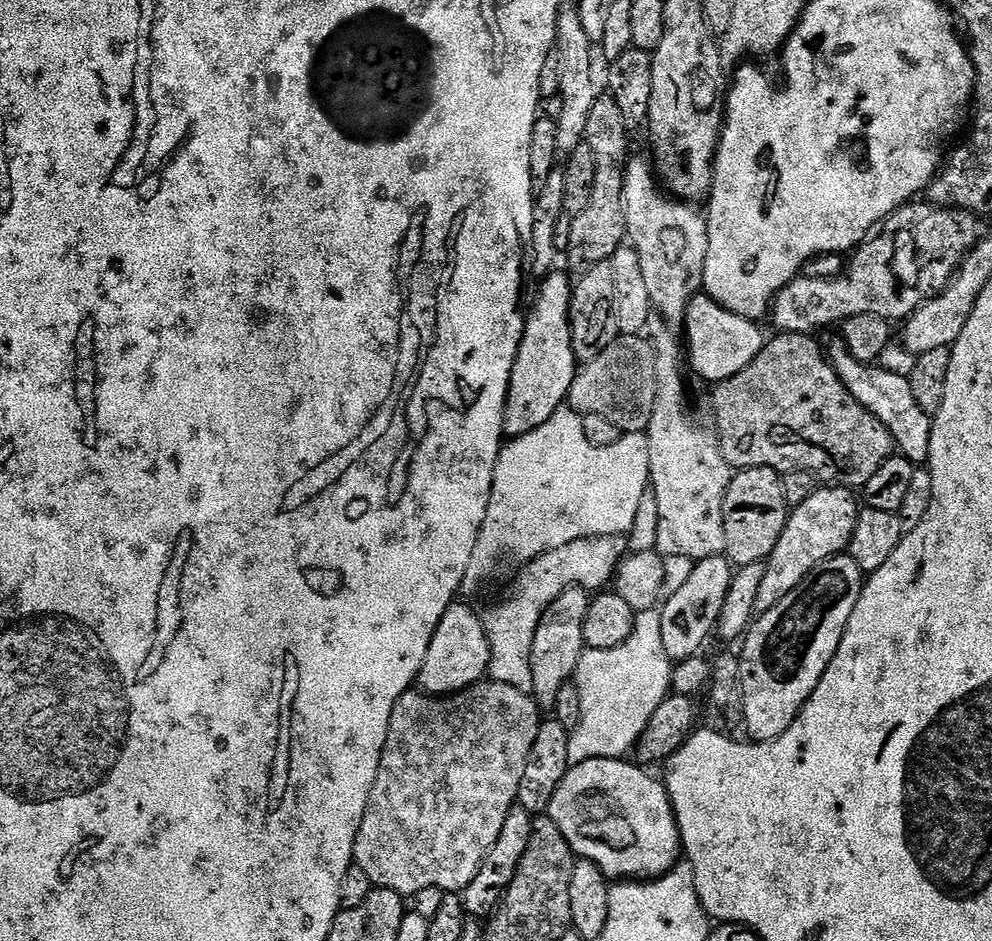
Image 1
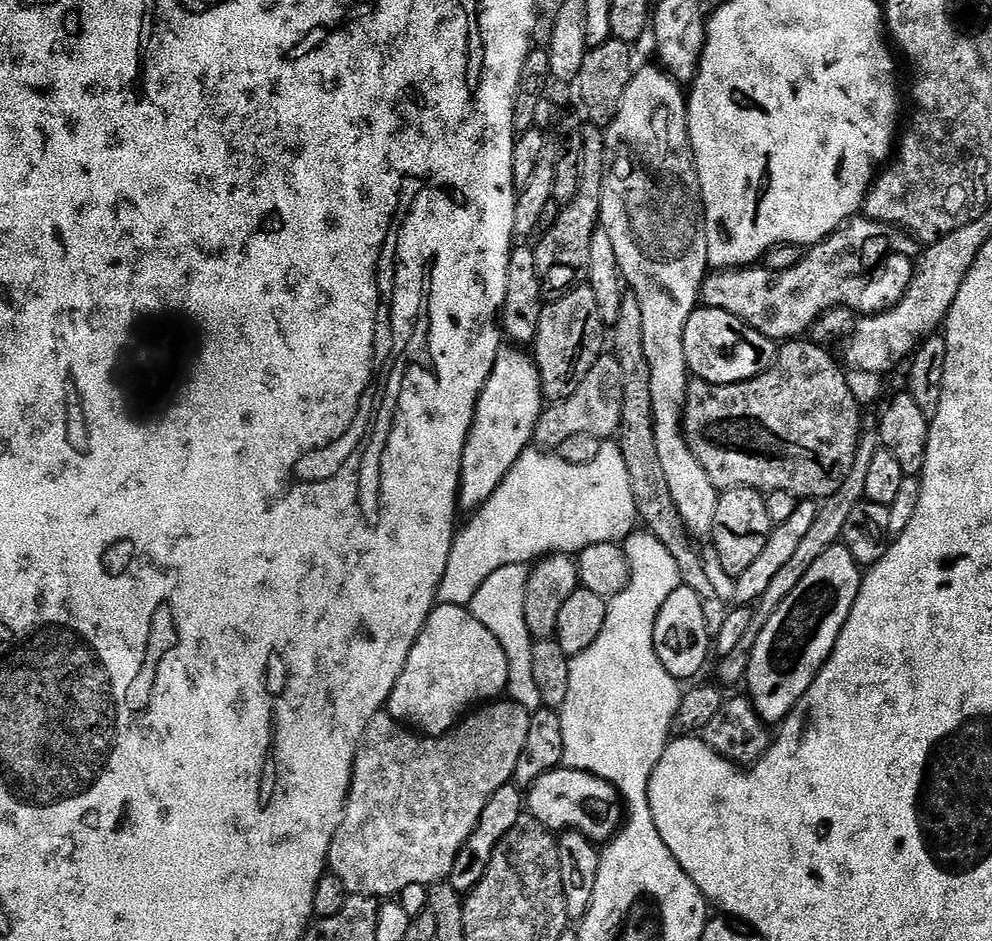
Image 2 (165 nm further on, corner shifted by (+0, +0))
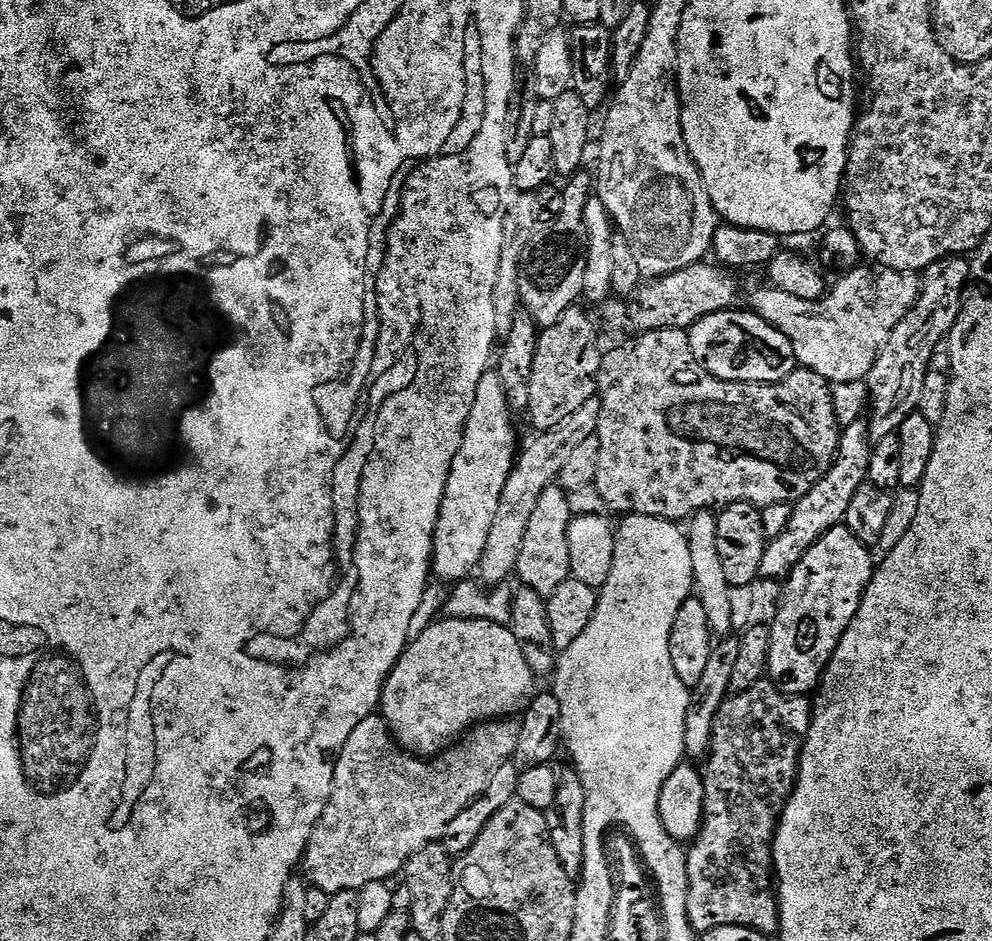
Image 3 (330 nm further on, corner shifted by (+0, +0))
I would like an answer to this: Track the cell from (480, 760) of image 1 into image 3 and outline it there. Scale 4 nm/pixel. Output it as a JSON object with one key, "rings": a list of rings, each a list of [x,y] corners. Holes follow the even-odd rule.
{"rings":[[[373,714],[367,716],[362,722],[358,722],[358,727],[354,729],[354,734],[350,734],[350,738],[346,738],[346,746],[342,746],[340,757],[336,759],[334,782],[330,790],[330,798],[326,802],[326,810],[322,810],[322,818],[318,818],[318,822],[310,834],[308,848],[304,852],[302,868],[303,871],[308,871],[309,881],[307,883],[313,888],[320,888],[326,893],[335,894],[337,892],[365,888],[366,886],[370,886],[370,882],[378,882],[379,880],[388,882],[393,879],[391,876],[399,877],[403,873],[404,865],[407,864],[409,858],[414,854],[418,854],[418,850],[443,841],[444,835],[446,834],[446,826],[450,826],[450,822],[454,822],[454,818],[458,818],[458,814],[462,814],[462,810],[466,810],[474,803],[484,793],[486,786],[490,786],[491,780],[494,779],[494,774],[498,774],[498,770],[502,770],[502,766],[509,763],[515,757],[519,733],[519,719],[501,718],[499,720],[490,720],[476,725],[475,728],[468,729],[452,747],[447,748],[439,756],[435,758],[417,758],[405,752],[396,743],[392,733],[388,731],[388,723],[384,721],[383,716]]]}

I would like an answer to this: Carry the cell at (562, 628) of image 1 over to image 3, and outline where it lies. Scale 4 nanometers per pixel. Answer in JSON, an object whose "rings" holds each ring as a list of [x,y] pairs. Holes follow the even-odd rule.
{"rings":[[[553,486],[540,495],[538,506],[534,506],[534,515],[530,518],[530,527],[526,529],[526,539],[522,542],[522,554],[518,554],[515,575],[520,576],[519,583],[523,587],[547,598],[571,577],[568,523],[573,518],[572,502],[563,488]]]}

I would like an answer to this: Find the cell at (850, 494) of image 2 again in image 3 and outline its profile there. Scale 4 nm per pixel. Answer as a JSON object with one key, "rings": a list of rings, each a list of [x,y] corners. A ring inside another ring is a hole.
{"rings":[[[949,256],[924,269],[918,302],[910,314],[894,326],[890,342],[886,342],[874,362],[872,373],[866,377],[870,397],[870,411],[866,419],[868,434],[873,441],[897,435],[902,422],[919,409],[922,382],[926,382],[926,370],[930,366],[934,346],[945,343],[952,333],[954,322],[964,309],[964,293],[969,287],[971,275],[972,265],[964,256]]]}

